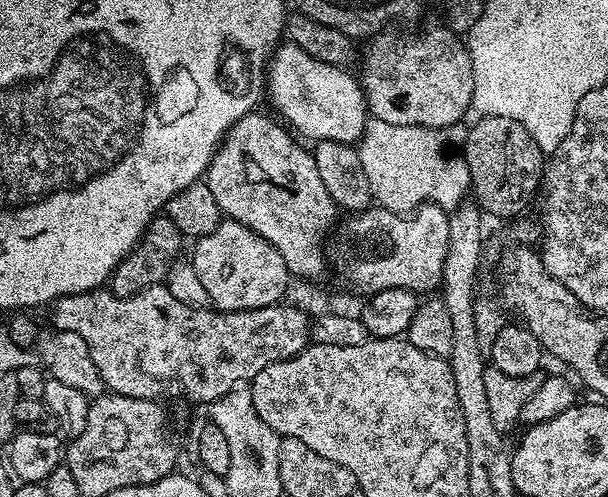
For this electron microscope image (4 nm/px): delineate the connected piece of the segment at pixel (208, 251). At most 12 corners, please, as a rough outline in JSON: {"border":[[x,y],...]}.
{"border":[[223,218],[192,263],[210,304],[277,304],[292,283],[280,250]]}

